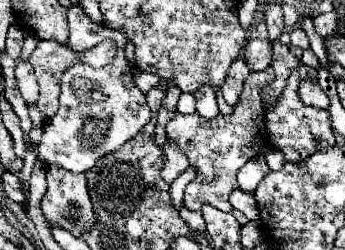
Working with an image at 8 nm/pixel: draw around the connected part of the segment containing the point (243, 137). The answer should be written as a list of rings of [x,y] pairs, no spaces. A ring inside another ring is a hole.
[[[268,67],[262,73],[250,73],[246,77],[246,83],[242,87],[242,95],[238,97],[238,103],[234,105],[234,111],[230,115],[218,115],[214,119],[202,119],[200,115],[182,115],[174,113],[170,123],[166,125],[168,139],[174,141],[190,159],[192,165],[198,167],[196,179],[186,187],[184,205],[192,211],[200,211],[204,203],[210,203],[218,207],[220,211],[232,211],[228,203],[228,195],[238,187],[236,173],[238,169],[256,157],[260,149],[268,143],[266,125],[264,125],[264,109],[260,103],[260,91],[274,79],[272,67]]]

